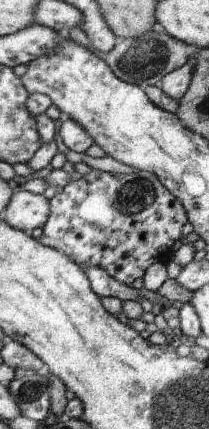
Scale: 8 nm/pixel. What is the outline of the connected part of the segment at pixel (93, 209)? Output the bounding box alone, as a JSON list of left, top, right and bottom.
[39,170,187,286]

